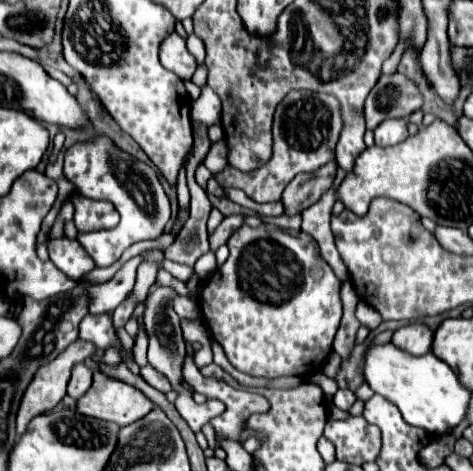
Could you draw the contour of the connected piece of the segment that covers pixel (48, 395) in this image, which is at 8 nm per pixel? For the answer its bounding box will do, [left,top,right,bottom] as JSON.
[16,340,94,434]

